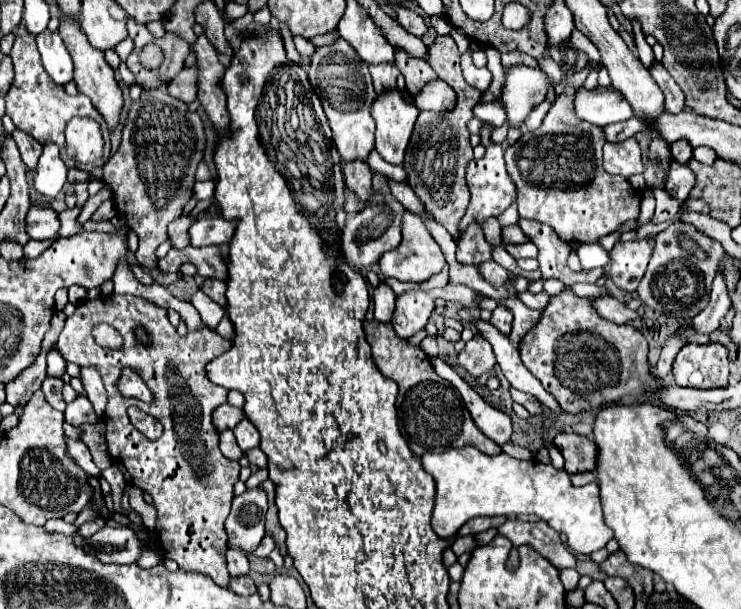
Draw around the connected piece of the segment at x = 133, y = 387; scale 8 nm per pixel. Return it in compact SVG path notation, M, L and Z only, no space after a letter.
M123 368L115 386L117 386L119 394L125 398L137 398L143 402L153 402L151 390L147 388L143 378L133 368Z

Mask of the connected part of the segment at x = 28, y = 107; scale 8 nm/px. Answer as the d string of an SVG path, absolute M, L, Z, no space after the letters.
M23 24L17 28L17 34L15 34L15 46L11 50L11 58L13 58L13 66L15 66L15 80L13 80L13 86L9 88L7 96L5 96L5 102L7 102L7 114L11 116L11 120L15 122L15 126L23 132L27 132L29 136L33 136L37 142L41 144L47 144L47 142L55 142L59 146L65 149L65 129L67 122L73 118L73 116L87 116L87 118L93 118L99 122L101 126L101 132L103 132L104 149L103 158L99 160L98 166L103 166L111 157L111 141L110 131L103 120L103 116L99 114L99 110L91 104L91 100L87 100L87 96L83 94L77 94L77 96L69 96L65 92L63 86L51 82L51 78L47 76L43 64L41 64L41 56L37 52L37 46L35 46L35 36L31 36L29 32L25 32Z

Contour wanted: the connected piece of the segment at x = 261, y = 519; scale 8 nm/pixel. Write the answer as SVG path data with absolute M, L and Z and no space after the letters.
M261 488L249 490L249 494L233 498L231 514L225 520L229 548L253 554L261 538L265 536L265 512L267 496Z

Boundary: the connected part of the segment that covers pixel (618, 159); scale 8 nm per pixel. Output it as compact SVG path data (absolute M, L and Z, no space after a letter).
M627 140L621 144L605 144L603 146L603 168L609 174L619 174L625 178L637 172L643 172L639 142Z

